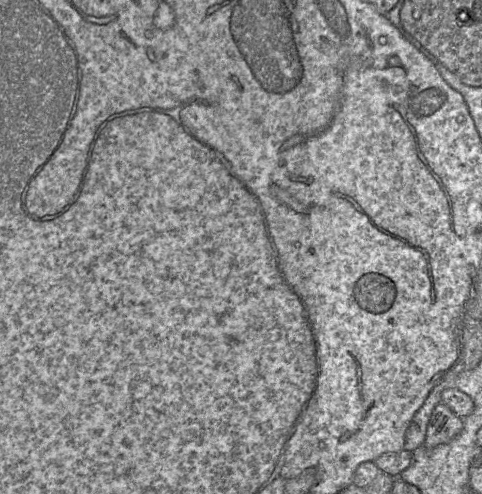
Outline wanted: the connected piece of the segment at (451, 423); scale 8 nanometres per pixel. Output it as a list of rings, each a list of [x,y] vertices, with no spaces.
[[[439,403],[430,417],[424,445],[429,448],[453,440],[463,429],[463,418],[457,416],[448,406]]]

